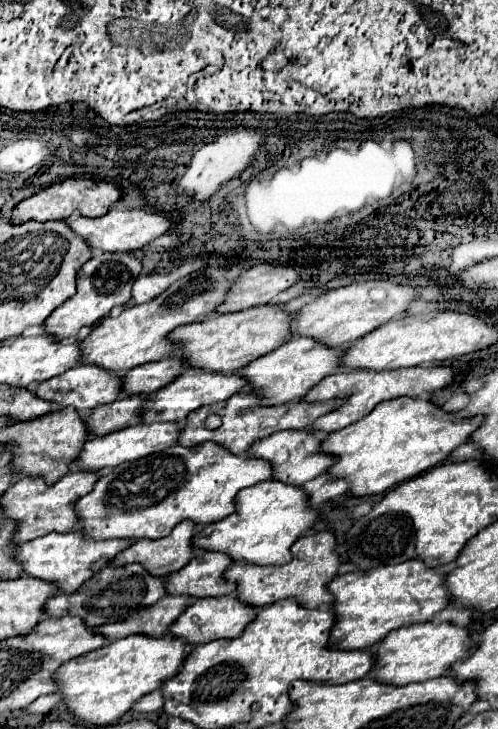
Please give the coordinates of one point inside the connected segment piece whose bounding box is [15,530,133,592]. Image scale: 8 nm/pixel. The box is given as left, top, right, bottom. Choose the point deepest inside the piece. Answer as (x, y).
(70, 559)

